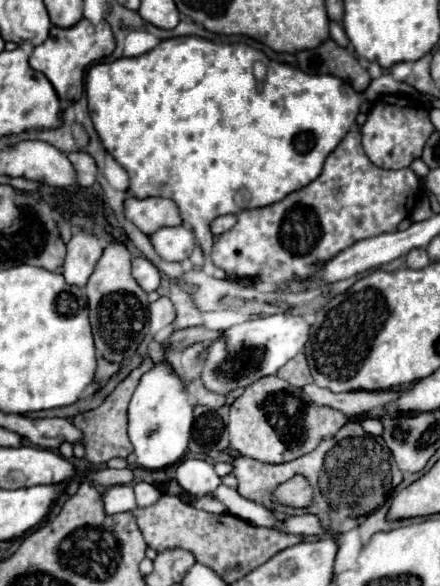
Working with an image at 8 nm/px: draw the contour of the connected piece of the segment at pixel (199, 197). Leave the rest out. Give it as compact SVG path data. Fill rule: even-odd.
M181 36L181 38L171 38L171 40L163 40L157 44L157 48L135 56L135 58L119 58L115 62L103 62L103 64L95 64L89 72L87 72L87 100L89 100L89 112L95 124L95 130L99 134L101 130L101 142L105 146L105 150L127 170L129 174L129 190L135 194L135 198L149 198L149 196L165 196L165 198L173 198L173 202L179 206L181 218L183 222L189 222L193 226L197 244L201 246L201 250L205 252L205 256L211 254L211 246L213 246L213 234L209 230L209 222L217 216L223 214L237 214L241 210L251 210L251 208L263 208L269 204L275 204L277 200L283 200L287 194L307 186L309 182L313 182L319 174L321 168L329 156L329 152L333 152L333 148L337 148L337 144L345 138L345 134L349 132L349 128L355 124L355 118L359 114L359 104L369 100L373 102L379 92L383 94L413 94L415 88L405 84L405 82L397 82L391 74L383 74L381 78L373 80L369 84L369 88L365 92L355 92L345 80L329 76L329 74L307 74L298 67L286 63L275 62L269 60L261 50L243 44L243 42L233 42L233 44L217 44L211 40L203 40L203 38L195 38L195 36ZM255 62L263 62L267 66L267 76L263 82L257 82L257 78L253 76L253 64Z

